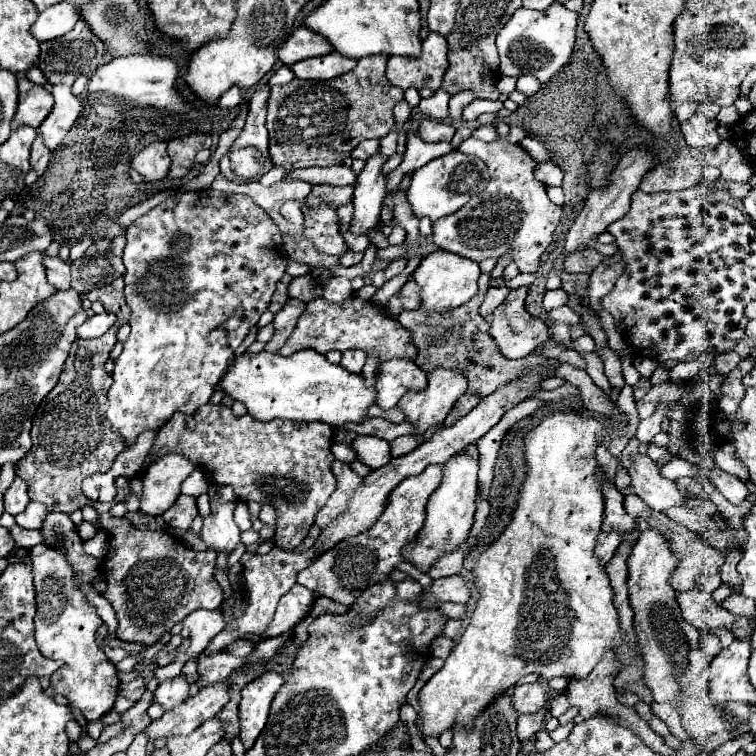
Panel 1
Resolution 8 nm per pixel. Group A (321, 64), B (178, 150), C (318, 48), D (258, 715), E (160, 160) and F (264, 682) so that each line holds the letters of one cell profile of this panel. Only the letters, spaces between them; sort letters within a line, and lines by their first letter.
A
B
C
D F
E

